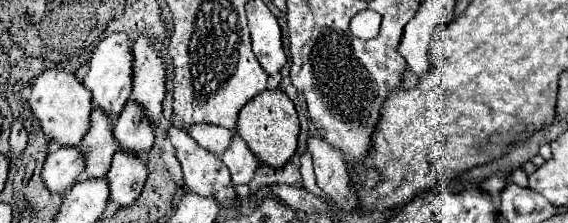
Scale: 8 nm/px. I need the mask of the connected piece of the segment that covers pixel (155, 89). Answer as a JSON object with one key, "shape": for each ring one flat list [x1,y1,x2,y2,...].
{"shape":[[139,38,133,44,133,86,131,86,131,96,137,106,143,108,145,116,155,122,161,116,161,102,165,98,165,68,163,68,163,58,157,56,157,50,153,50,149,38]]}

